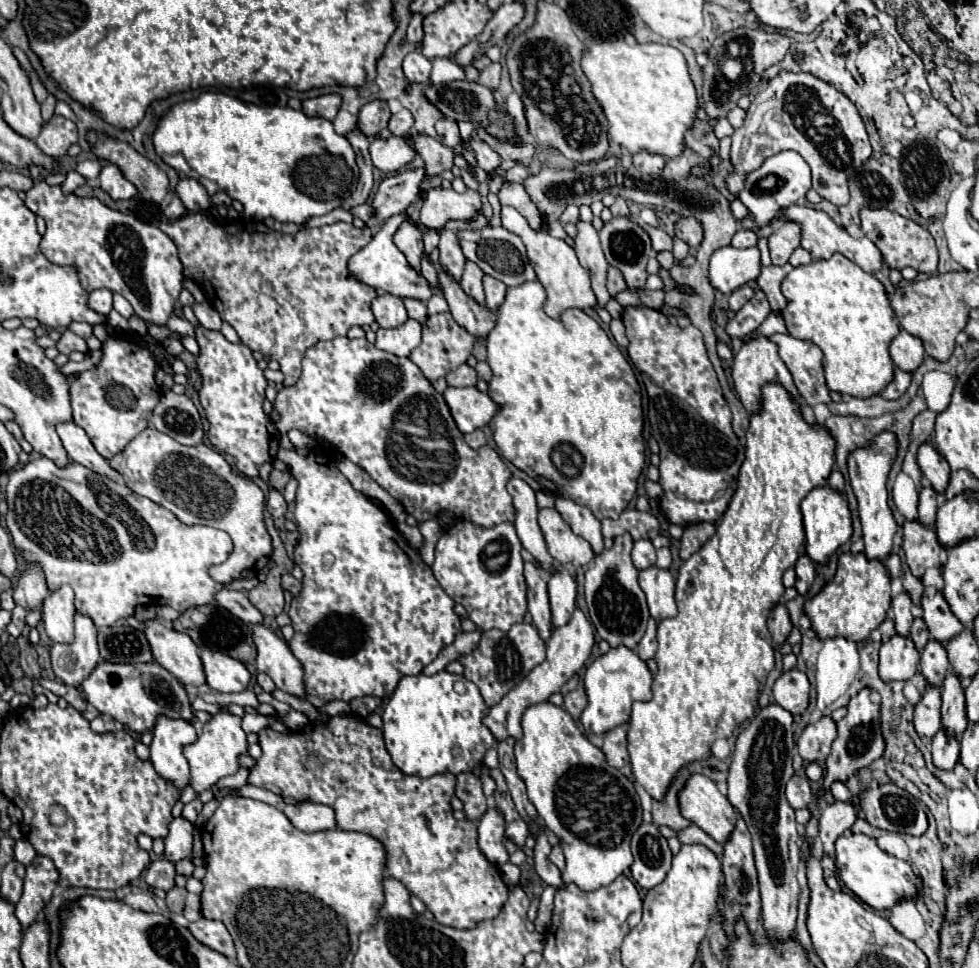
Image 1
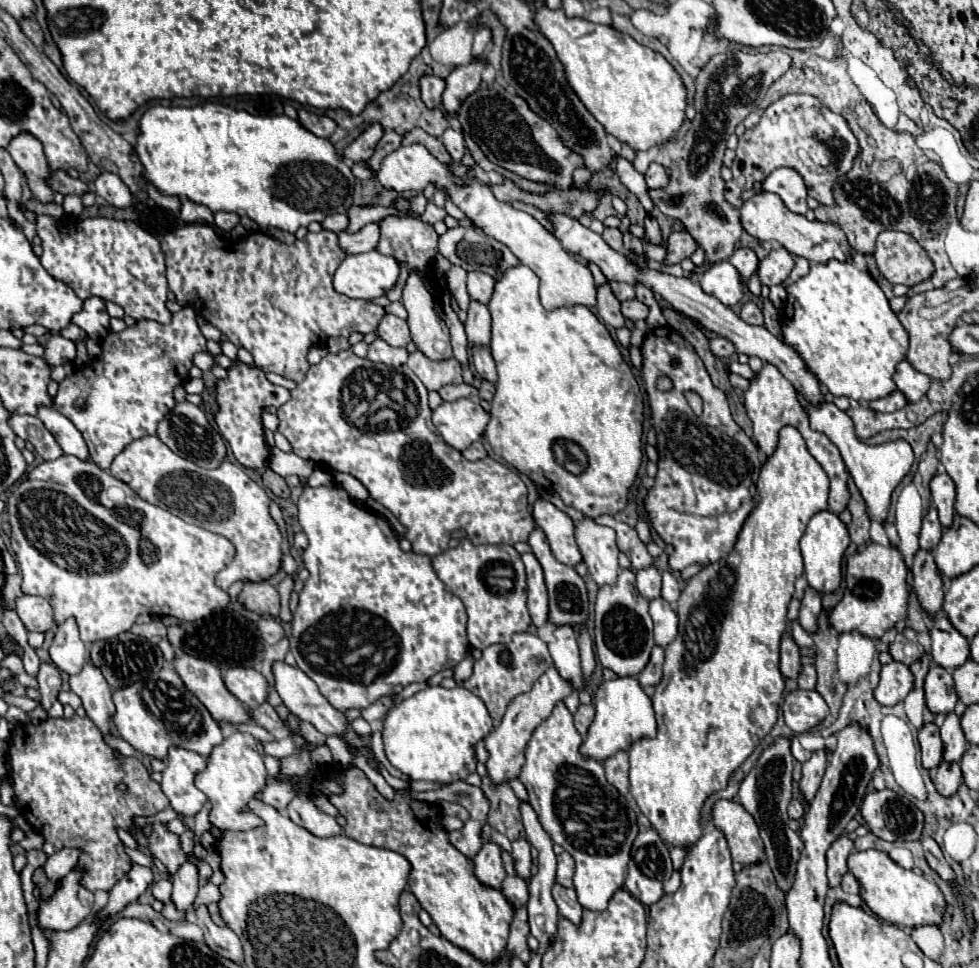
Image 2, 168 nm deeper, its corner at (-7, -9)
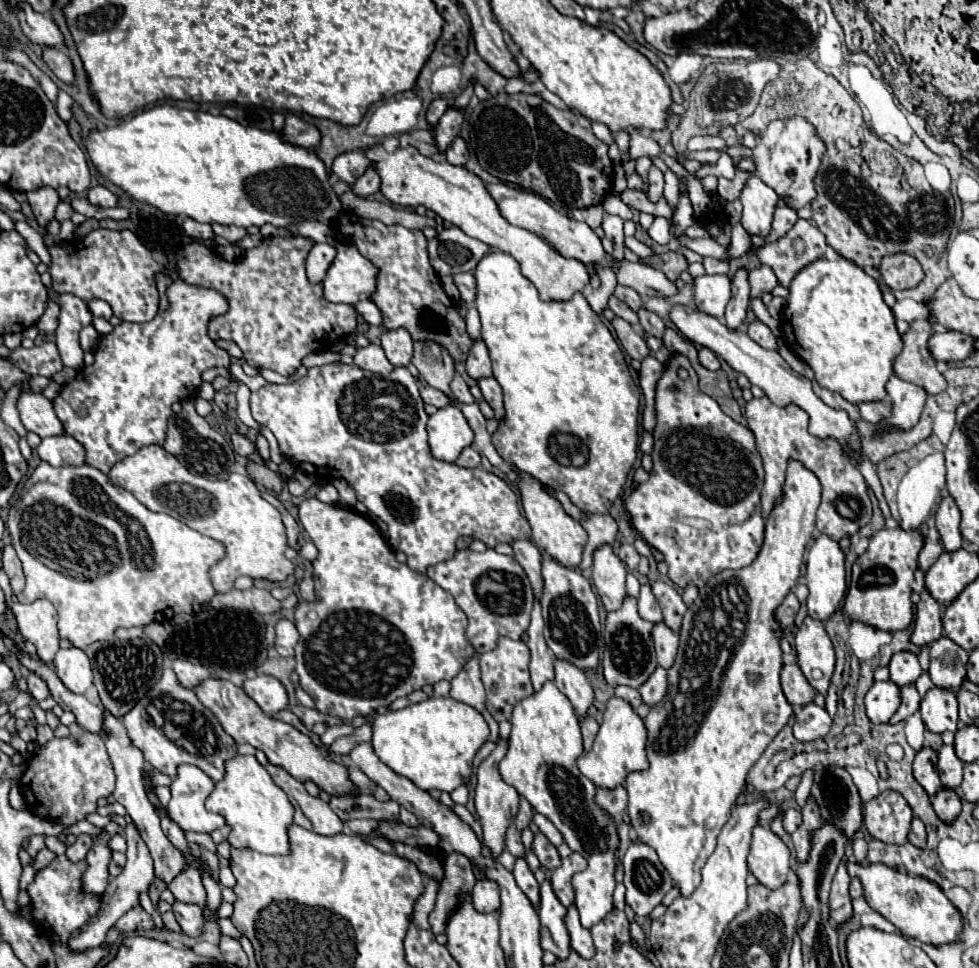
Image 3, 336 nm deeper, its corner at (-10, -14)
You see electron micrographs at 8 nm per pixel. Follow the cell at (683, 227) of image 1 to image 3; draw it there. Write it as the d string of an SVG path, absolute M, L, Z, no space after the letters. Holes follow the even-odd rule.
M671 250L665 252L665 254L659 254L659 256L647 258L647 264L651 264L653 268L665 272L667 278L673 280L673 282L679 278L679 274L681 274L683 270L687 270L687 260L685 260L685 256L683 256L681 252L671 252Z

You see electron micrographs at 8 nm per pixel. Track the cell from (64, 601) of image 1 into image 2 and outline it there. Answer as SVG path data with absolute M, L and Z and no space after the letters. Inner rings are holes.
M68 619L66 623L56 627L56 637L50 647L50 659L60 671L68 675L82 671L86 663L86 647L78 635L78 625L74 623L74 619Z

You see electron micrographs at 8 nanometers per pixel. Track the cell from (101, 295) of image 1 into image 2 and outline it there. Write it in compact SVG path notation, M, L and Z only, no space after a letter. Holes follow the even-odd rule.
M88 297L82 303L82 309L72 317L72 323L88 333L90 339L102 341L110 333L108 313L104 309L104 301L98 297Z

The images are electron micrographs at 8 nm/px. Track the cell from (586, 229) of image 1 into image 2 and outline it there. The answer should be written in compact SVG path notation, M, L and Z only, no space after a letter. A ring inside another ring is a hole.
M602 285L598 287L598 315L606 325L612 325L614 329L624 327L624 315L620 311L620 301L614 297L614 293L610 291L610 285Z

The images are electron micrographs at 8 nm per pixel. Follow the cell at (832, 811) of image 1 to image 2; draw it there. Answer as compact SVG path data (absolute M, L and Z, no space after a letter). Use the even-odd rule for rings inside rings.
M848 837L836 839L828 851L828 881L830 887L840 887L842 875L848 873L846 867L846 857L850 855L850 851L854 849L854 843Z

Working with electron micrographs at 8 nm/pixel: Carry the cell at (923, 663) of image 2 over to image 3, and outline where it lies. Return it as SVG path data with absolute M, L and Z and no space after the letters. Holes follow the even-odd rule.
M907 684L905 688L901 688L901 706L899 706L899 710L893 714L893 718L889 722L895 724L895 722L905 720L915 710L919 710L919 702L921 702L921 696L919 696L915 684Z

